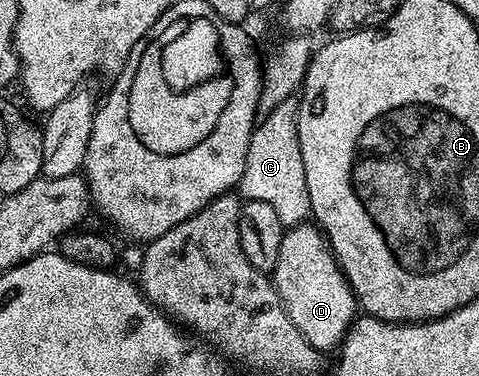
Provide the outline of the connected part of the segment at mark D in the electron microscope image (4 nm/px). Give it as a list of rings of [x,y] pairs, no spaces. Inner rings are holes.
[[[298,224],[283,232],[272,280],[288,319],[296,323],[307,343],[319,351],[337,350],[356,320],[356,302],[338,266],[338,258],[330,252],[325,236],[313,224]]]

